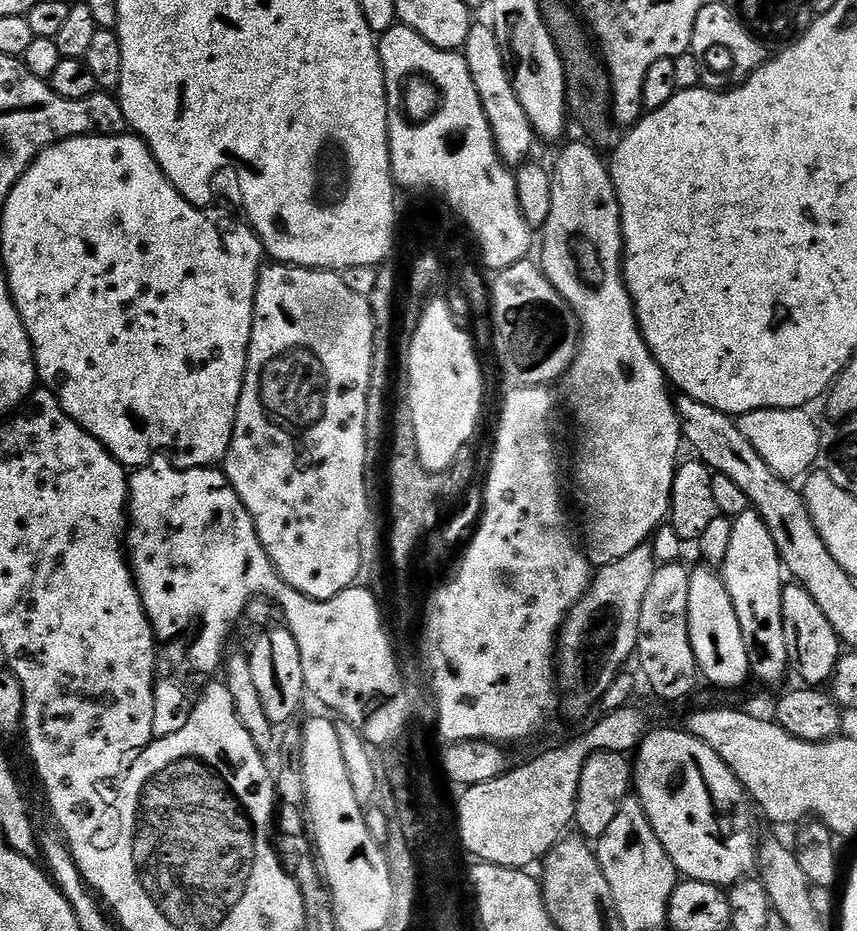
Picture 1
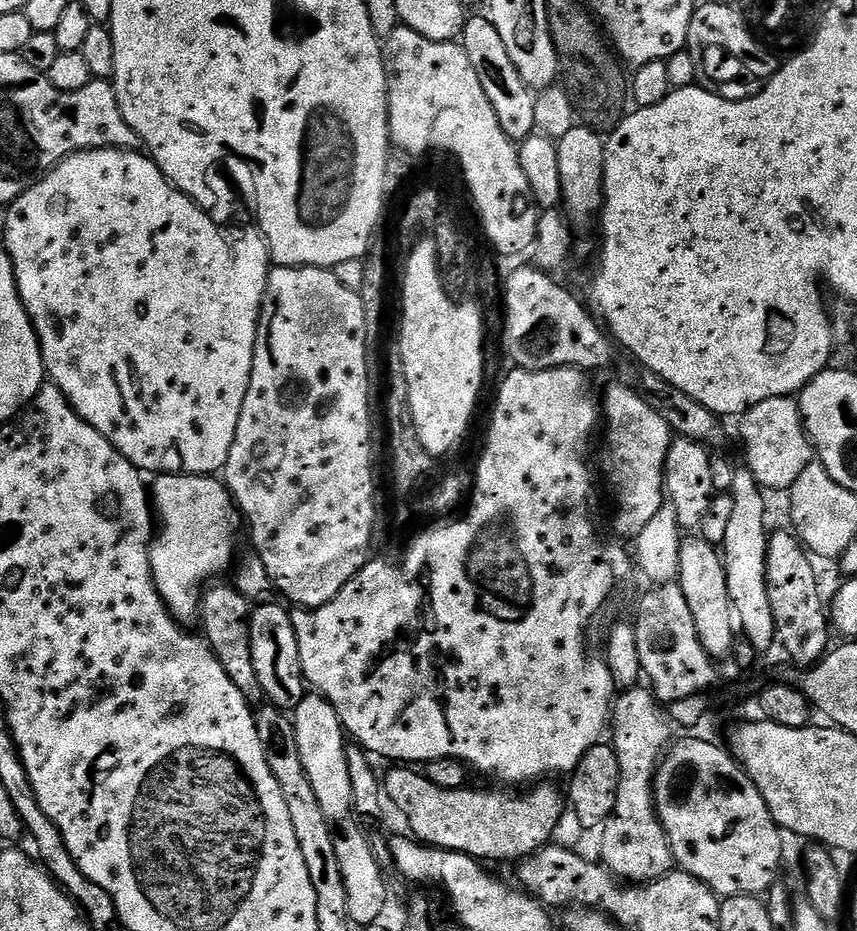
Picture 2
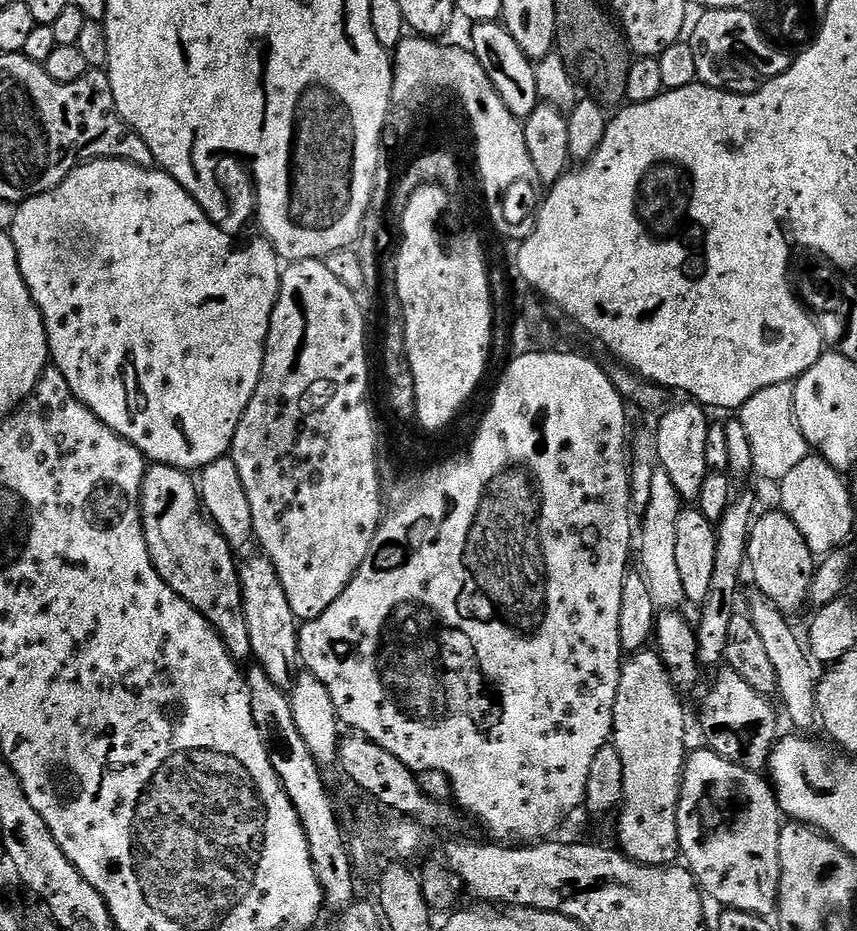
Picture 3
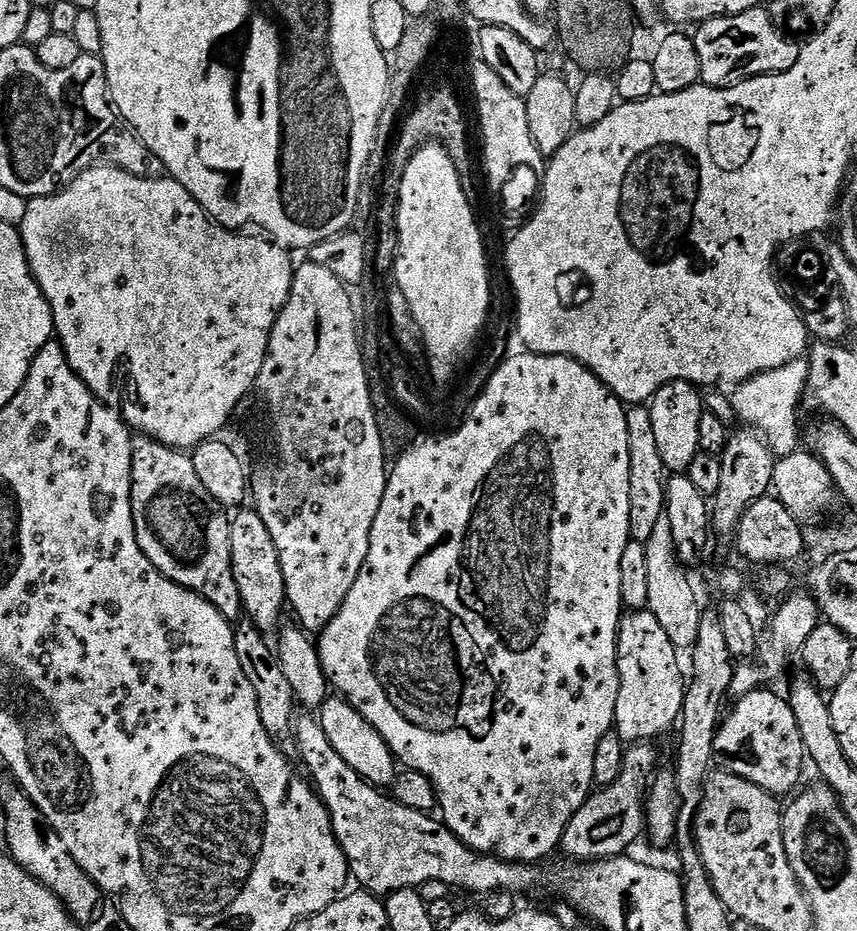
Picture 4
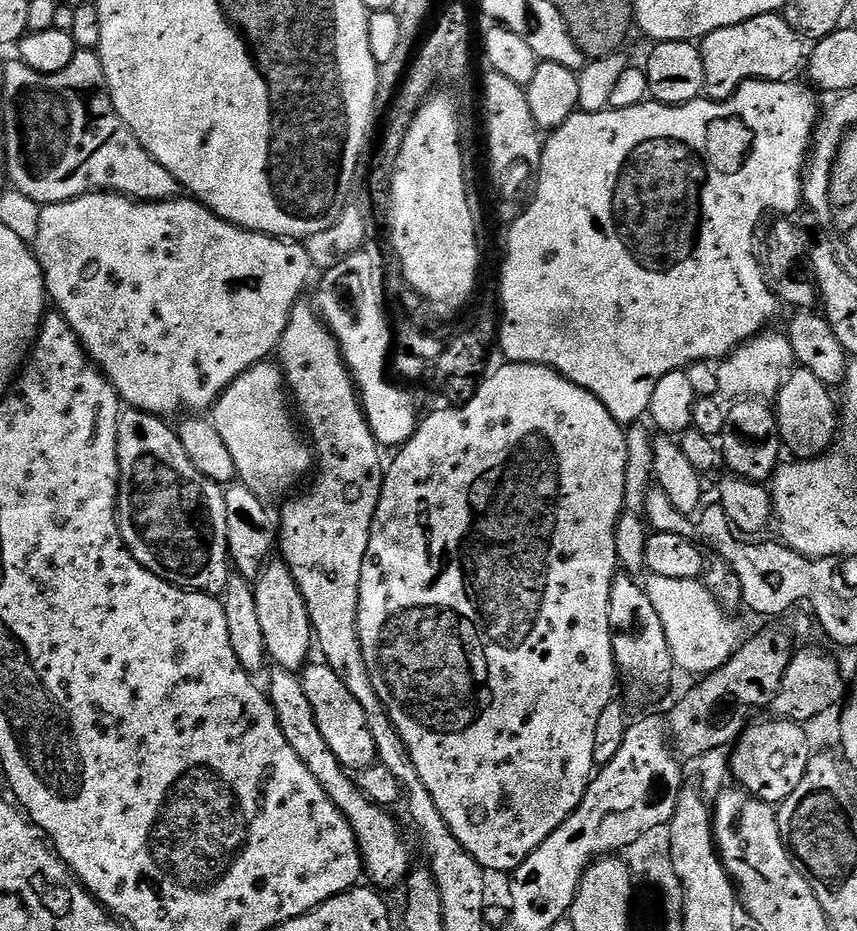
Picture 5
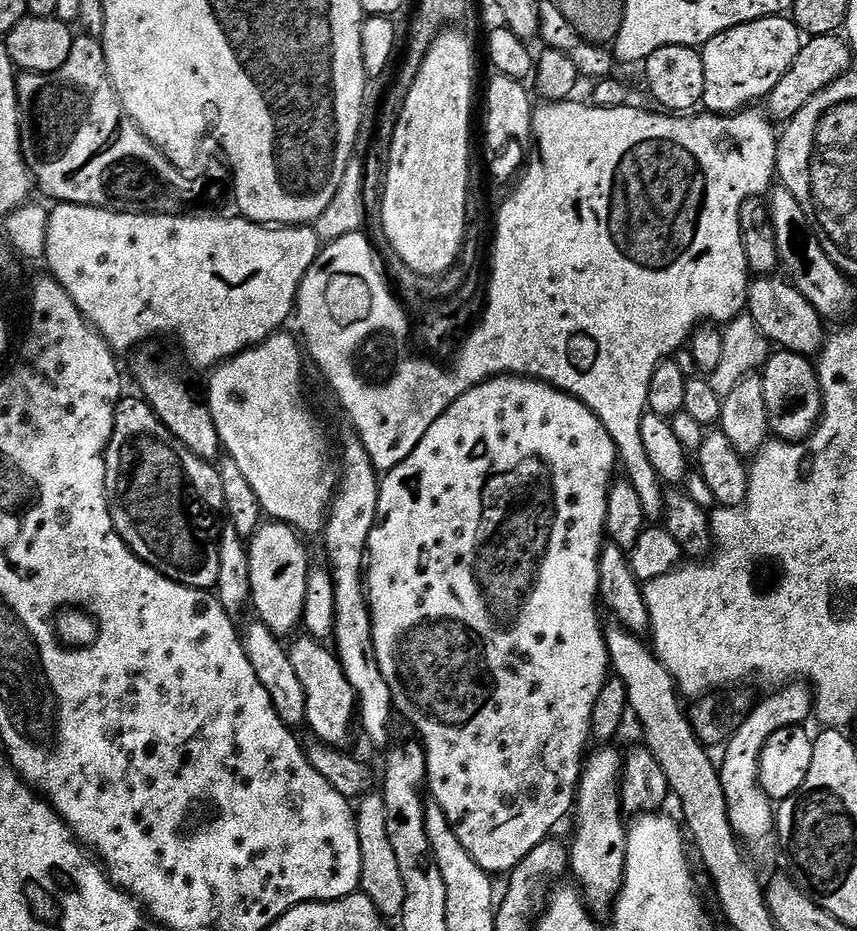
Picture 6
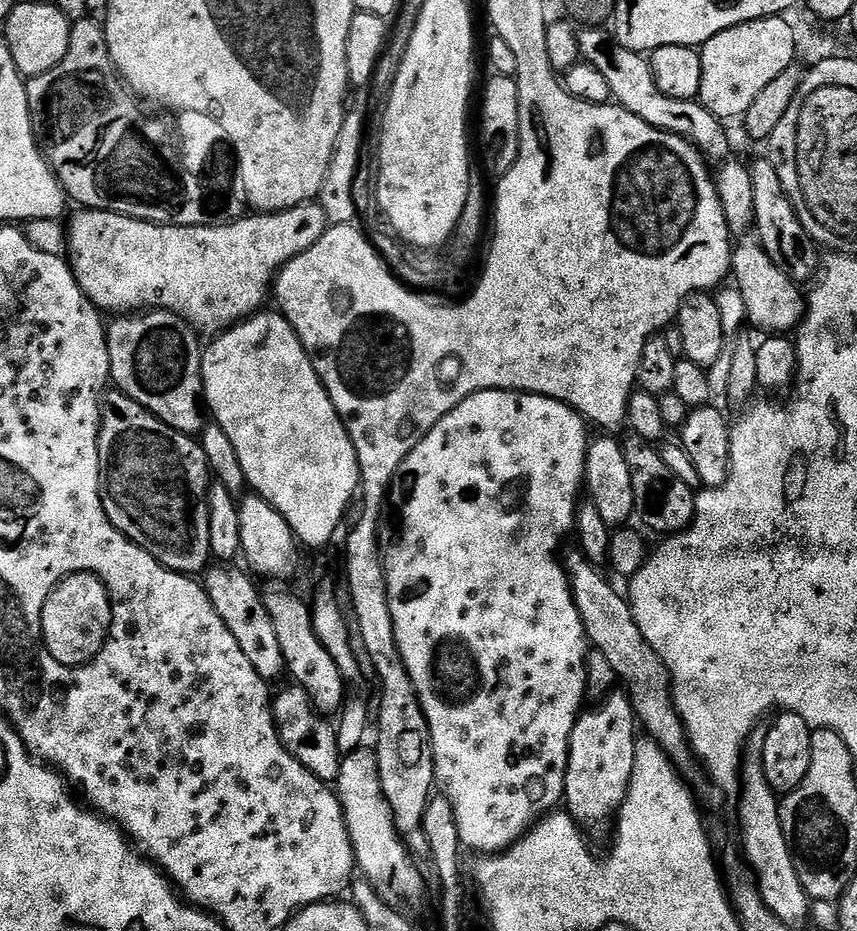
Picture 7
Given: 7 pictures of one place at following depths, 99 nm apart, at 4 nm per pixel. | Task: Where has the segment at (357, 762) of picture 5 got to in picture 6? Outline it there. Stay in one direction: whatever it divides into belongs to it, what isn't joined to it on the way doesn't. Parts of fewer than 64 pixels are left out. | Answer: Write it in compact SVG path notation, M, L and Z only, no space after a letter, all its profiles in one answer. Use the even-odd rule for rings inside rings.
M301 636L289 647L290 662L294 662L294 671L302 682L302 690L306 690L307 727L312 727L312 732L317 741L322 744L330 744L334 748L343 749L344 744L352 736L352 723L358 720L358 701L354 686L350 686L350 678L346 678L344 667L340 664L340 658L331 647L325 646L318 640L309 636Z

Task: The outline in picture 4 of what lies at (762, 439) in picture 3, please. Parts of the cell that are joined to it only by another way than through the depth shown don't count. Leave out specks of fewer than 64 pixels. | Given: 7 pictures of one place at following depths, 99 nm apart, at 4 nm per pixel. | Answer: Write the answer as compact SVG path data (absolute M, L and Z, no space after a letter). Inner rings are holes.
M805 357L780 366L777 370L764 371L733 389L731 399L737 419L759 432L775 457L792 455L800 446L801 429L798 430L798 408L806 391L809 364Z

